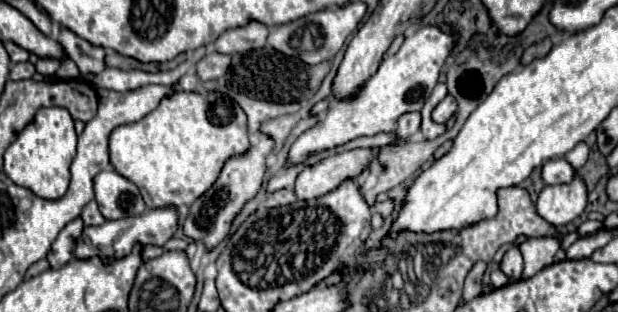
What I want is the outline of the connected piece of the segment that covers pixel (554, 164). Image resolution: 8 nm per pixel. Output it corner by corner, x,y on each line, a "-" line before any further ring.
552,158
542,166
544,184
568,184
576,176
576,170
564,158

